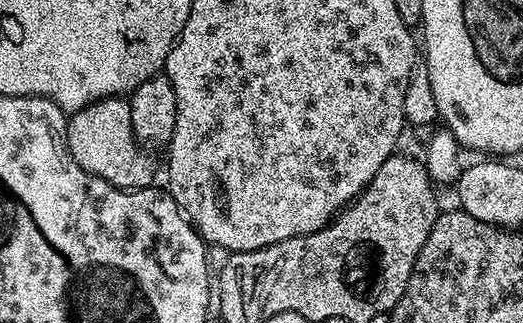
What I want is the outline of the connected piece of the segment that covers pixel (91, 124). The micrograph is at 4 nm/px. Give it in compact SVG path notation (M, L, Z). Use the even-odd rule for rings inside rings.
M125 97L102 98L99 102L88 104L83 110L73 111L69 118L66 134L64 130L66 149L69 150L72 160L76 160L80 168L84 168L84 172L112 184L118 190L144 190L155 185L151 151L143 148L132 132L132 112L130 103Z

